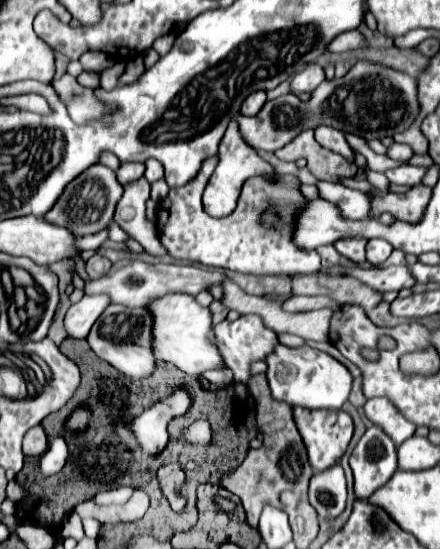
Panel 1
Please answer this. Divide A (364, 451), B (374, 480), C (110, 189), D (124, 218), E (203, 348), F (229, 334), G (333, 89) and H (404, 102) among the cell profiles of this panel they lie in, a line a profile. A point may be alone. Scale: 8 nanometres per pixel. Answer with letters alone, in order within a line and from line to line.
A B
C
D
E
F
G H

